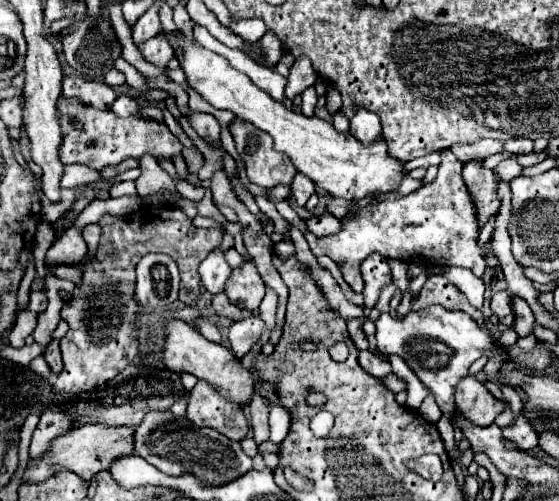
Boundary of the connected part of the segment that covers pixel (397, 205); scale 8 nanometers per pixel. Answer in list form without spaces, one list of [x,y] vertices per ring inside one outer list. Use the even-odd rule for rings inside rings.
[[[444,150],[438,176],[432,184],[426,184],[418,192],[402,196],[400,200],[384,200],[374,206],[352,208],[348,220],[342,222],[342,228],[336,234],[318,238],[312,232],[306,232],[312,254],[328,256],[342,268],[362,264],[370,254],[380,254],[384,258],[418,266],[462,266],[482,278],[486,258],[478,246],[480,226],[474,198],[462,178],[462,166],[464,164],[452,154],[452,150]]]

